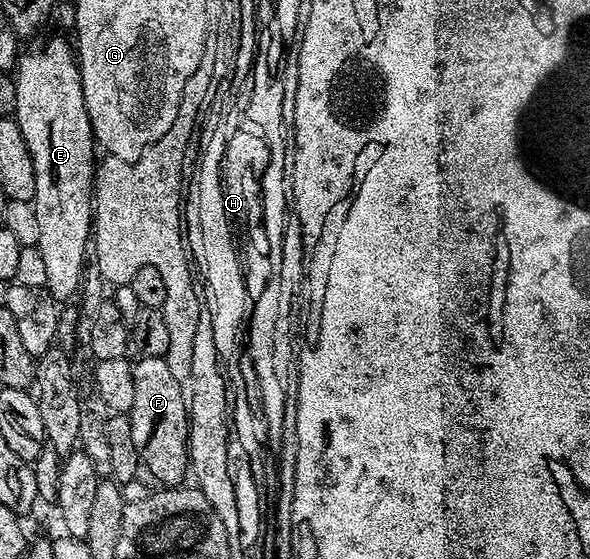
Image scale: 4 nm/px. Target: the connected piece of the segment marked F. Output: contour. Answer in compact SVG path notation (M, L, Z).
M141 357L134 362L131 369L130 410L127 414L131 423L131 435L134 436L137 453L142 466L165 487L180 486L189 473L189 412L184 384L175 378L164 357Z

